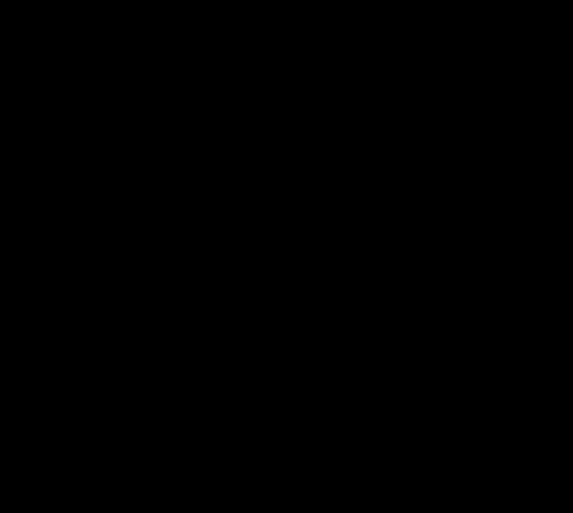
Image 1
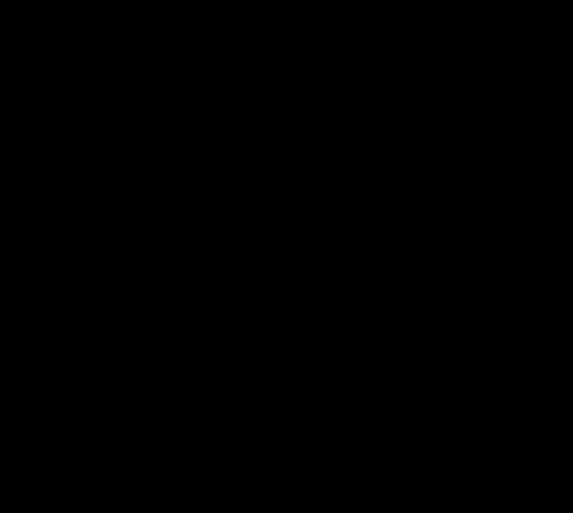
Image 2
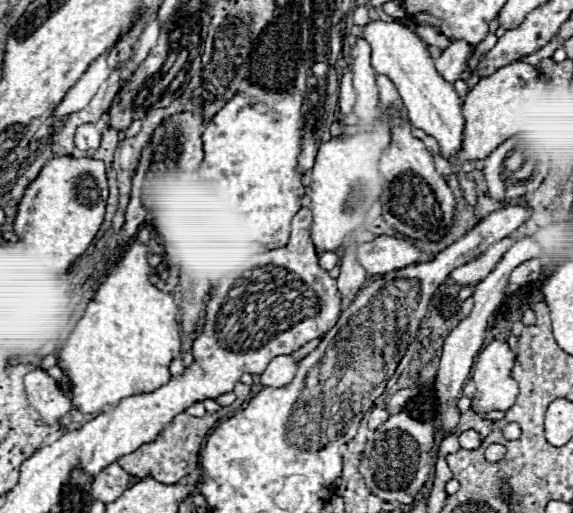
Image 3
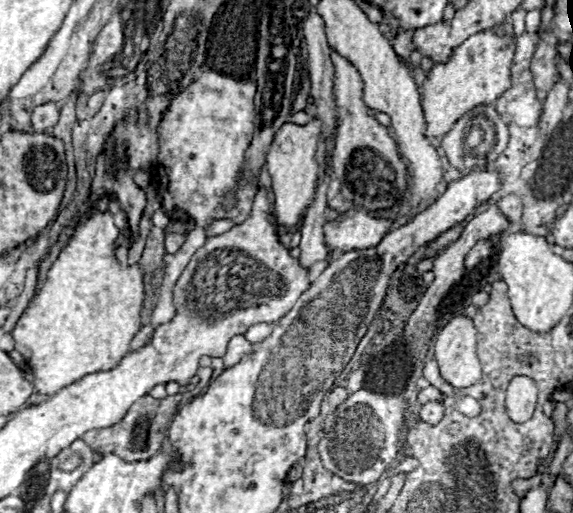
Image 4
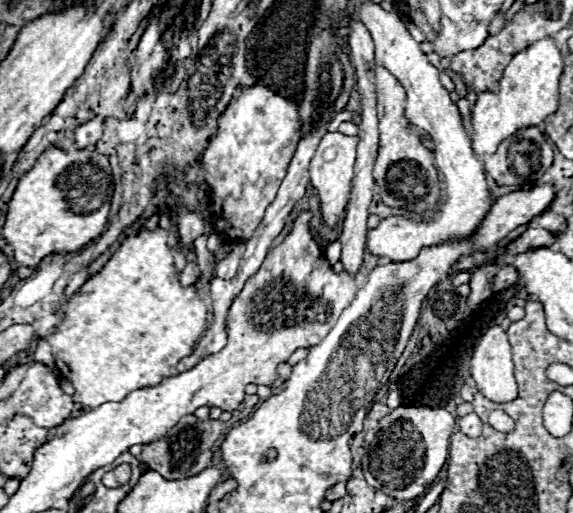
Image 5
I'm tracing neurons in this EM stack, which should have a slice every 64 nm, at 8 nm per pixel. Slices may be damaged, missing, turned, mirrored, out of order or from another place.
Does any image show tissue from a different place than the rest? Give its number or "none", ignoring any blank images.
none

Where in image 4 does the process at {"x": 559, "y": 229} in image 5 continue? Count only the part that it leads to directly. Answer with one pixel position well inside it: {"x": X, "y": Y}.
{"x": 512, "y": 205}

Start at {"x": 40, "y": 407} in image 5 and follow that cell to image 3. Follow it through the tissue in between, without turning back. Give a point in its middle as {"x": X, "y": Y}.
{"x": 45, "y": 396}

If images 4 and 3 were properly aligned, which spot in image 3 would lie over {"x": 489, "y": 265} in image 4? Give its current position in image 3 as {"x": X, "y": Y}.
{"x": 530, "y": 287}

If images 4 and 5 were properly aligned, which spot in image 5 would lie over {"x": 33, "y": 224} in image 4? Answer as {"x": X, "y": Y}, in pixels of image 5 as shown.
{"x": 74, "y": 245}

